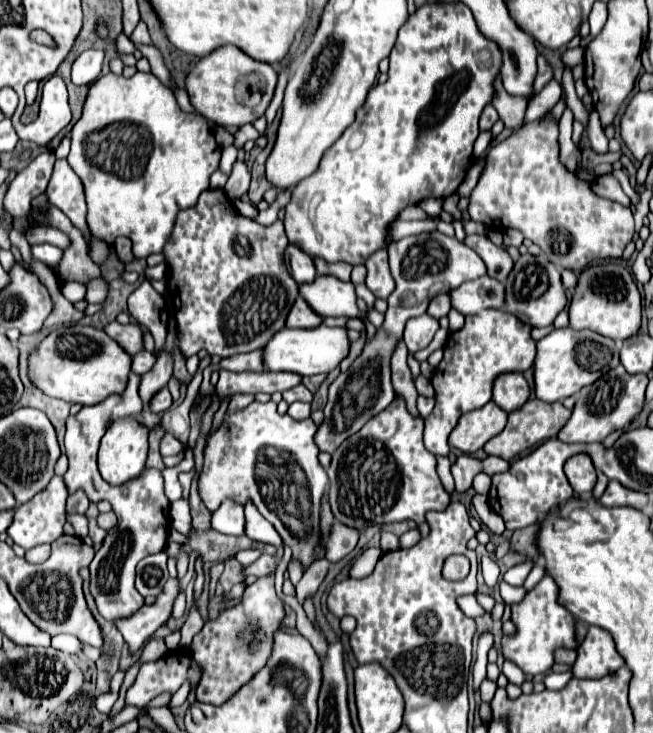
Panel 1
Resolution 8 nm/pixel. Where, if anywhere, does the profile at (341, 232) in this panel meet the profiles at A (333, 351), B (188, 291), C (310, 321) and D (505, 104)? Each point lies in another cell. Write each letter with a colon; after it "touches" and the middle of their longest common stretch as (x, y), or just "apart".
A: apart
B: touches (285, 232)
C: apart
D: touches (493, 88)

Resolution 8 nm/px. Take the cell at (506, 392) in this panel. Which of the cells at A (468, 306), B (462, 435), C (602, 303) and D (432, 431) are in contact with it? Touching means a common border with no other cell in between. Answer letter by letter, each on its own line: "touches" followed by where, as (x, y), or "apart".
A: apart
B: touches (499, 407)
C: apart
D: touches (501, 375)

